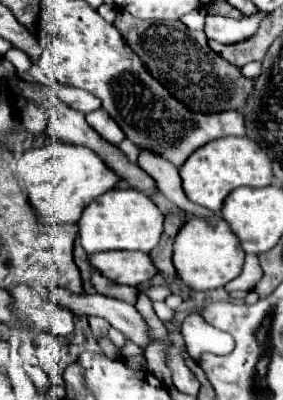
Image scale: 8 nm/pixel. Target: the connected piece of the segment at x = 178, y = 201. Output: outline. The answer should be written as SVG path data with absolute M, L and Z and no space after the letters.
M140 150L138 166L142 170L146 170L154 178L158 190L170 202L174 202L178 208L182 208L186 214L190 214L190 216L212 216L210 210L200 208L186 198L186 194L182 190L182 178L178 176L178 168L172 166L172 162L166 162L164 158L160 158L160 154L148 154L146 150Z

